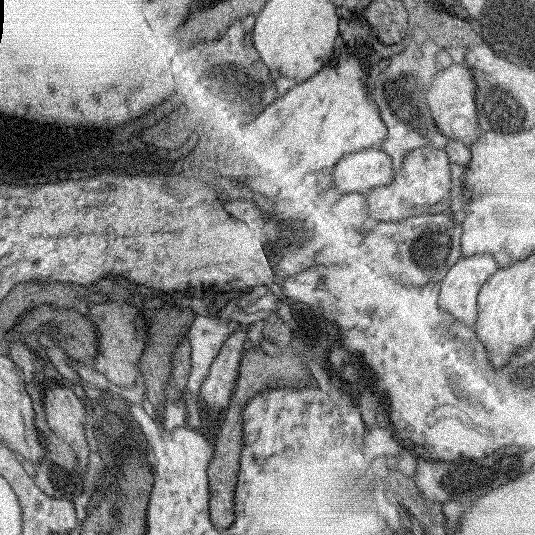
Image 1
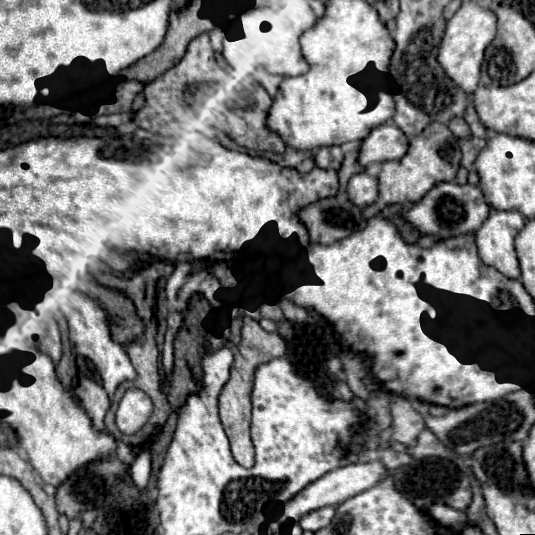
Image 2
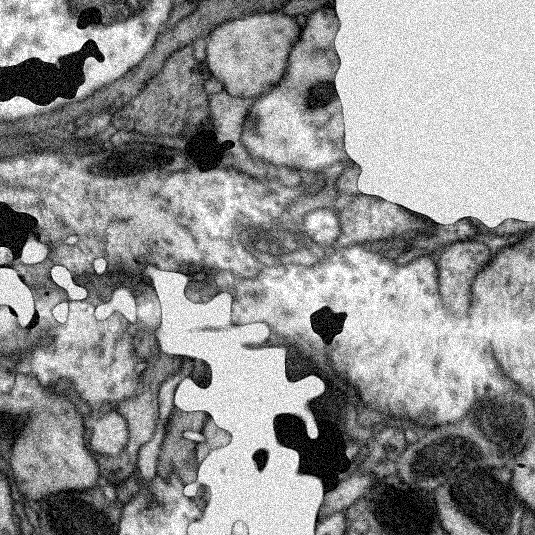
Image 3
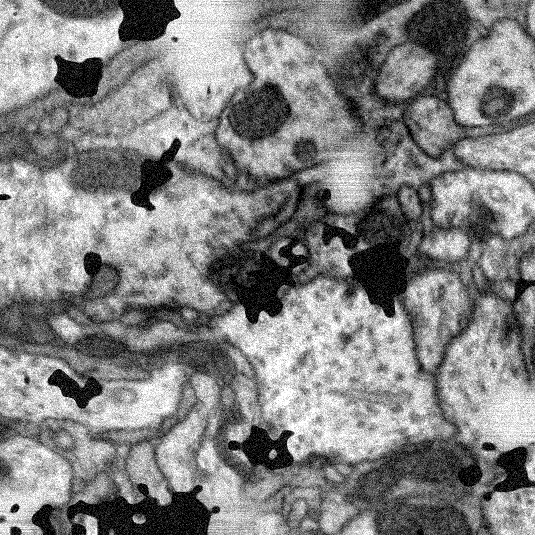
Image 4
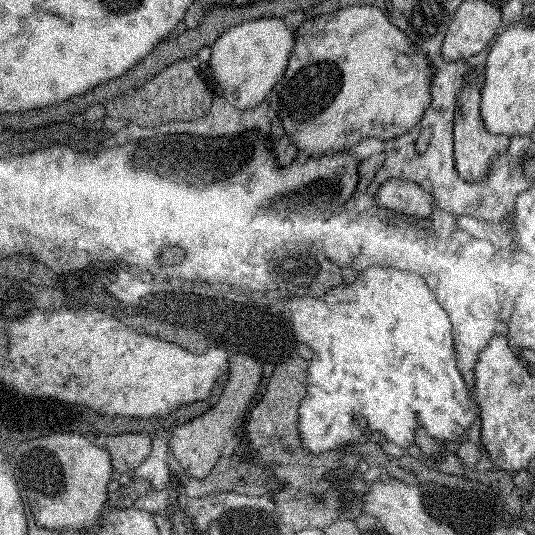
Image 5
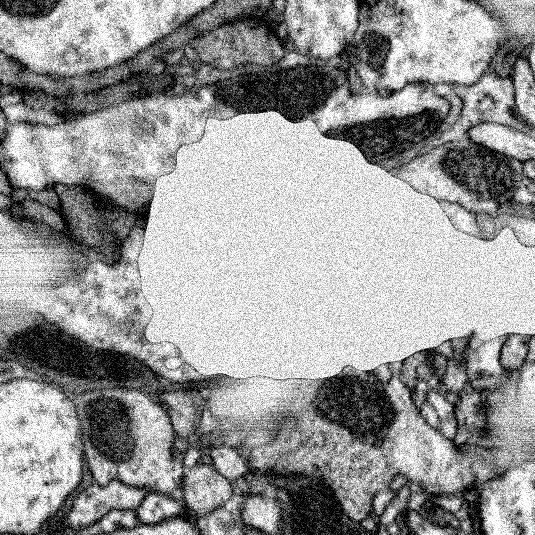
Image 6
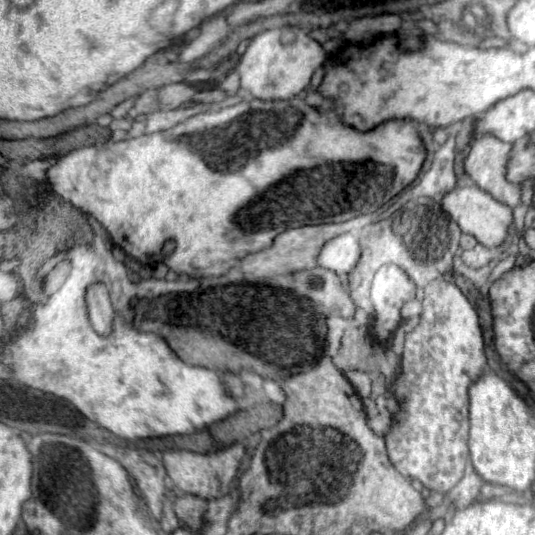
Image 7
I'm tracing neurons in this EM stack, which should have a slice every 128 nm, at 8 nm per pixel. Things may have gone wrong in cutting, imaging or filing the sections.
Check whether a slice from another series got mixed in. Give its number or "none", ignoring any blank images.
none

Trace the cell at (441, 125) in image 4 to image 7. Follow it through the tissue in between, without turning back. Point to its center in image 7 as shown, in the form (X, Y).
(488, 162)

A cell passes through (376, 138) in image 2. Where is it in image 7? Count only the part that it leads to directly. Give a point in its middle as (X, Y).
(476, 211)

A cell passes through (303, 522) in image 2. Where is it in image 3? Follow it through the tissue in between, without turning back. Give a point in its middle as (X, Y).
(329, 531)

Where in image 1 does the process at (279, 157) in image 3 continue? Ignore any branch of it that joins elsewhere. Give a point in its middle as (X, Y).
(315, 124)

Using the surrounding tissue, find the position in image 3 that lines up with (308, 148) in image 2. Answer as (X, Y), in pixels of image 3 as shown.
(262, 175)

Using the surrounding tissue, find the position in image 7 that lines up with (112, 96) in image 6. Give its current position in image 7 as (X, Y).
(60, 145)

